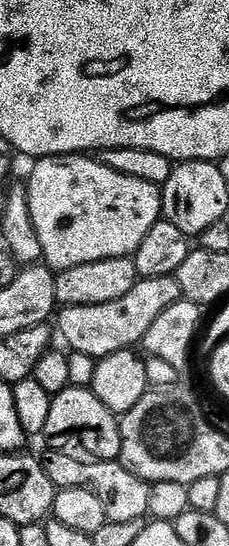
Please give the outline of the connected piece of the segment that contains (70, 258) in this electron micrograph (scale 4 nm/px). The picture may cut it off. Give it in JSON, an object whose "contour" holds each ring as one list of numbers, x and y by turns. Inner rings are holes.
{"contour":[[91,155,45,156,33,164,32,177,26,180,30,218,41,243,43,263,57,273,86,262,132,256,142,246,142,238,150,234,150,226,162,218,162,192,157,185,118,174]]}

